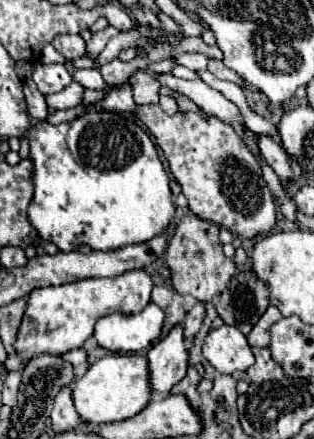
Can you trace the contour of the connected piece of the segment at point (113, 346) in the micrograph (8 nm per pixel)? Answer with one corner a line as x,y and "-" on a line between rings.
150,303
134,315
112,313
96,321
94,337
100,347
112,353
136,353
158,341
164,323
164,311

